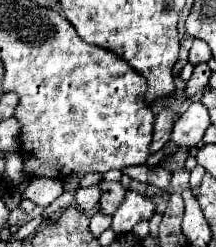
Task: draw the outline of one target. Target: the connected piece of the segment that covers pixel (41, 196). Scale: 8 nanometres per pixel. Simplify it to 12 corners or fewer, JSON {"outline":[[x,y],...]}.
{"outline":[[31,179],[21,193],[41,207],[63,195],[57,179]]}

